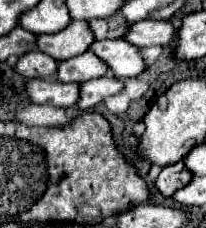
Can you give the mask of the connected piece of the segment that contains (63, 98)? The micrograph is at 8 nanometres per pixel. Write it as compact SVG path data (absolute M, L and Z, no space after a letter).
M30 79L28 97L32 103L72 107L80 99L80 83L62 83L58 79Z

